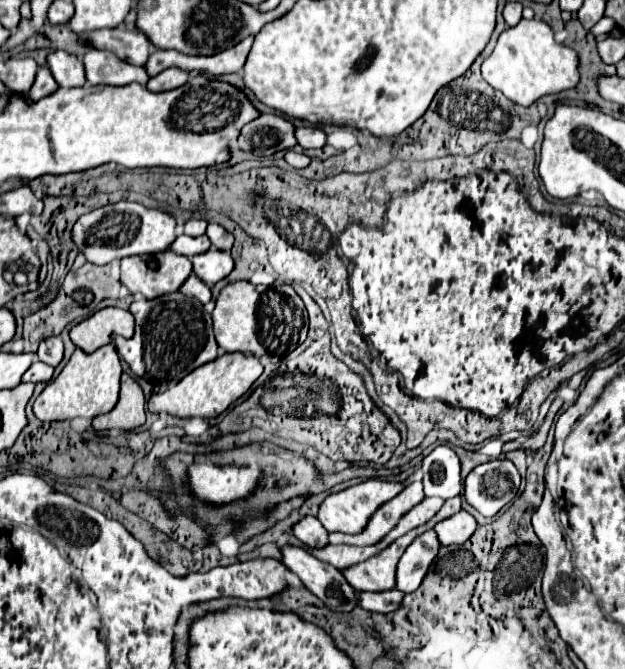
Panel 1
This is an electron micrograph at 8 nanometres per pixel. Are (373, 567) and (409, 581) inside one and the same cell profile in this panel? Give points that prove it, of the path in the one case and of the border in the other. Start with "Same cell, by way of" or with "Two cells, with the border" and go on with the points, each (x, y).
Two cells, with the border (395, 587), (397, 565), (402, 554), (420, 534), (434, 529)

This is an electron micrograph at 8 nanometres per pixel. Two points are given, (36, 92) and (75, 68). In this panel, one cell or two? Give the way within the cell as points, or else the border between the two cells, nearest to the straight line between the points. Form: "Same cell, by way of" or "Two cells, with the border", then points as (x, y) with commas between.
Two cells, with the border (47, 65), (49, 66), (49, 69), (52, 71), (52, 76), (54, 77), (54, 80), (56, 80), (57, 85), (59, 87)

